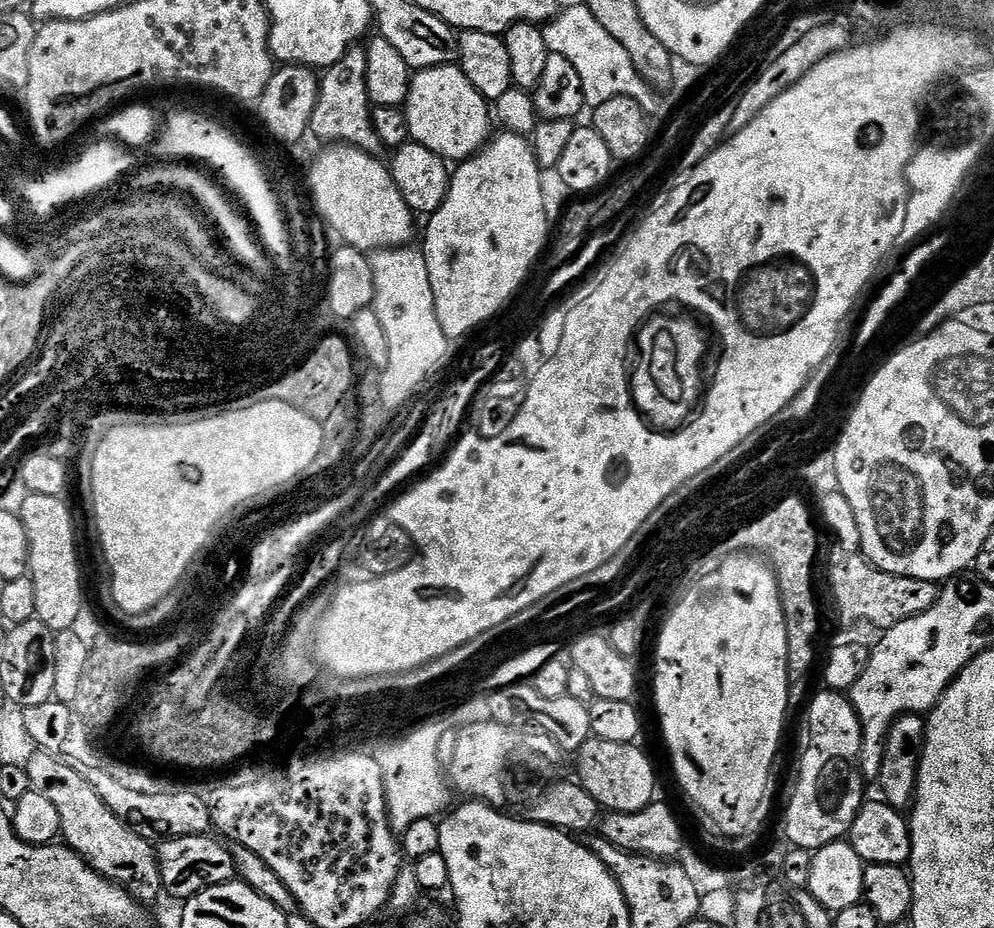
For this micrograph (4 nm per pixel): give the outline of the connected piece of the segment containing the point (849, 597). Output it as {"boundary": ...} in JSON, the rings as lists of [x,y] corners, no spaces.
{"boundary":[[[860,554],[847,555],[844,560],[844,566],[838,566],[832,572],[832,590],[840,616],[846,624],[864,621],[883,632],[893,628],[898,622],[905,621],[908,616],[922,614],[930,606],[934,606],[940,596],[939,583],[890,575]]]}

